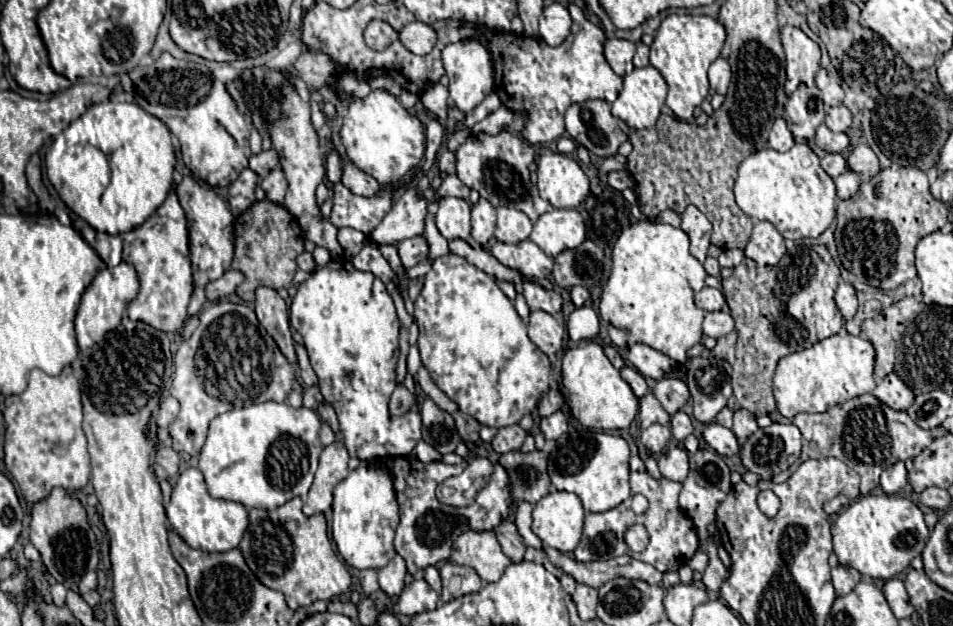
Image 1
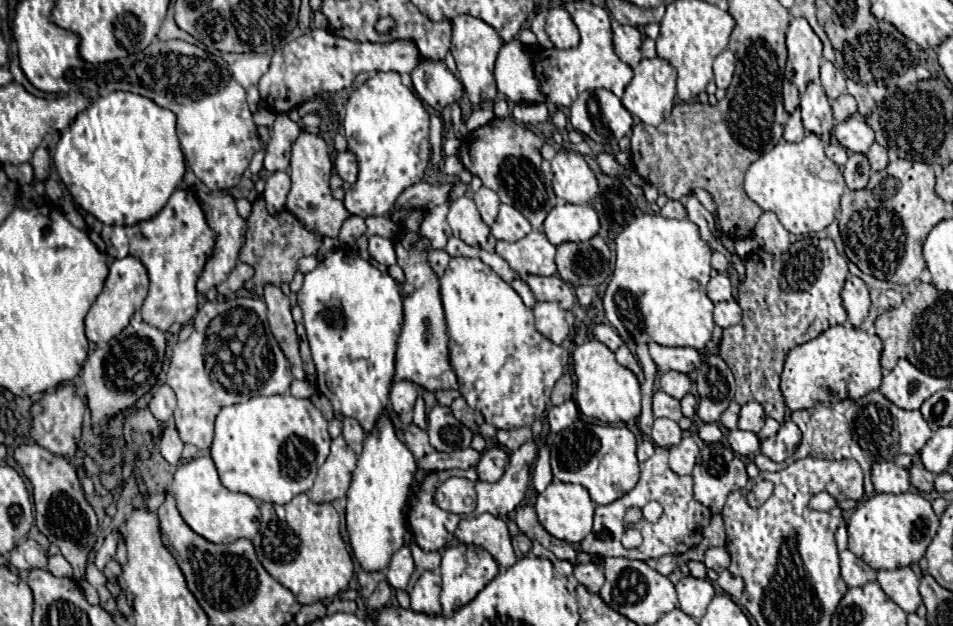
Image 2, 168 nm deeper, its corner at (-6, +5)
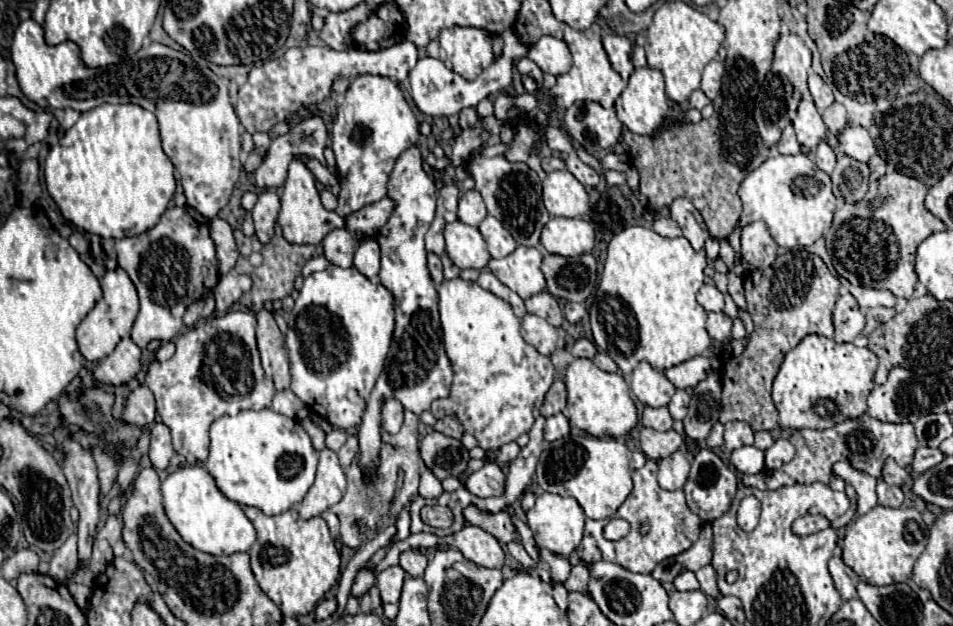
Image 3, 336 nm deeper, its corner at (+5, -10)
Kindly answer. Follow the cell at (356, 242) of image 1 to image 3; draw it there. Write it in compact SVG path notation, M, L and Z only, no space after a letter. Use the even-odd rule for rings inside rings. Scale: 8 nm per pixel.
M335 229L323 239L325 257L342 268L353 267L355 253L355 237L347 229Z

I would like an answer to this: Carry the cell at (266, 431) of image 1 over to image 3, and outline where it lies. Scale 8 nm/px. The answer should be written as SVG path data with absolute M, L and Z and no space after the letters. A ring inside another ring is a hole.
M271 409L241 411L235 417L225 415L217 419L209 429L209 437L211 449L205 469L215 479L219 491L239 505L257 507L265 515L281 515L303 501L313 485L317 451L307 431L295 419Z

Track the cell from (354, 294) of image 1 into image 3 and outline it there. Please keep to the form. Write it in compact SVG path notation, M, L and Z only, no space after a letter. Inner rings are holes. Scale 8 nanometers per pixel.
M331 265L331 271L319 271L303 281L295 307L289 313L287 325L287 349L291 363L291 391L327 419L335 429L353 431L365 413L369 393L383 369L383 361L389 351L393 335L393 297L381 283L371 283L355 267L341 269Z

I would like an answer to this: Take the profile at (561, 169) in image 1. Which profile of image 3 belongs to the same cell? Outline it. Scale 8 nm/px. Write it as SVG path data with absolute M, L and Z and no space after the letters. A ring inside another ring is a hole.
M551 171L543 179L543 203L553 217L581 217L589 211L585 187L567 171Z

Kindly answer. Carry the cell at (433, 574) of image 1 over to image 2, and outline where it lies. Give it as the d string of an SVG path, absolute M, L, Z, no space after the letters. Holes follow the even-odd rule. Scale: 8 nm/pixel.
M406 530L406 536L404 536L404 542L406 546L412 550L412 556L414 556L414 562L418 568L422 570L436 570L440 566L440 554L438 552L424 552L414 540L412 540L412 532Z

